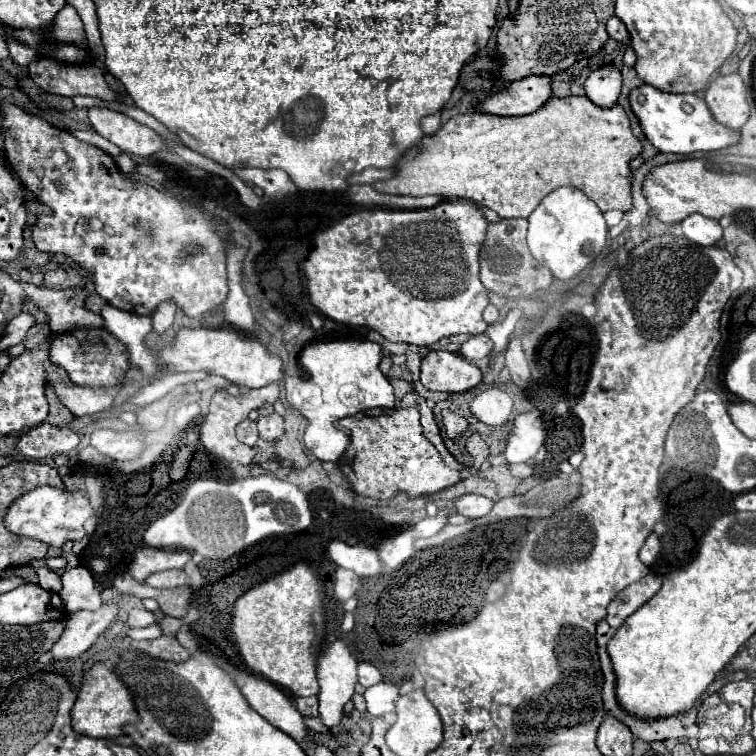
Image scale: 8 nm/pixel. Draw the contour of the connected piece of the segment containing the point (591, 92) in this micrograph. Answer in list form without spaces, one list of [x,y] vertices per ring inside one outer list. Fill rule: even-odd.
[[[600,67],[584,83],[586,97],[600,105],[600,107],[614,107],[618,97],[620,97],[620,85],[622,85],[622,75],[616,67]]]

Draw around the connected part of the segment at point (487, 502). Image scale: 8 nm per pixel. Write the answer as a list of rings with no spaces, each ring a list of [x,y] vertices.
[[[462,495],[454,501],[454,507],[466,517],[484,517],[492,511],[494,501],[484,495]]]

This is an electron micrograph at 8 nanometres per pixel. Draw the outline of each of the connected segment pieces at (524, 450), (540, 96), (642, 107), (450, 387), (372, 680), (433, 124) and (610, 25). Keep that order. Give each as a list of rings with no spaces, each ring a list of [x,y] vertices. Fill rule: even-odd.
[[[538,409],[520,413],[514,419],[514,429],[508,435],[506,459],[508,463],[526,463],[530,461],[546,441],[542,413]]]
[[[526,77],[520,81],[512,81],[502,91],[496,91],[492,97],[480,101],[474,111],[488,115],[530,115],[540,109],[552,97],[550,77]]]
[[[640,85],[632,89],[630,107],[634,115],[640,121],[640,127],[646,135],[646,139],[662,153],[694,153],[694,151],[718,151],[728,145],[734,145],[738,141],[738,131],[732,131],[728,127],[720,127],[720,123],[714,121],[710,115],[710,109],[706,101],[698,95],[678,95],[678,93],[666,93],[652,85]]]
[[[430,351],[422,357],[420,381],[430,391],[462,393],[482,381],[482,371],[458,353]]]
[[[360,663],[358,665],[358,683],[362,687],[368,689],[368,687],[380,683],[380,681],[382,681],[382,675],[380,675],[380,671],[374,665],[370,665],[370,663]]]
[[[438,111],[438,113],[432,113],[432,115],[428,115],[428,117],[422,119],[422,131],[424,131],[426,135],[436,133],[438,127],[440,127],[440,111]]]
[[[610,17],[606,23],[606,31],[612,39],[616,39],[618,43],[630,43],[630,33],[626,31],[626,25],[618,19],[618,17]]]

